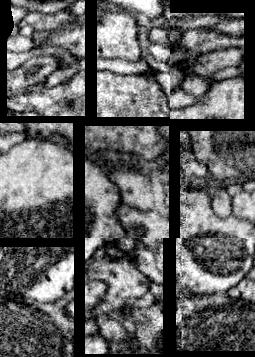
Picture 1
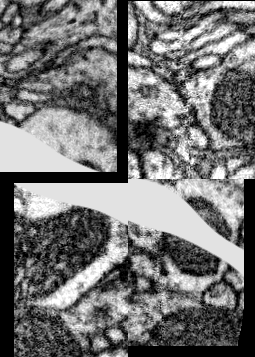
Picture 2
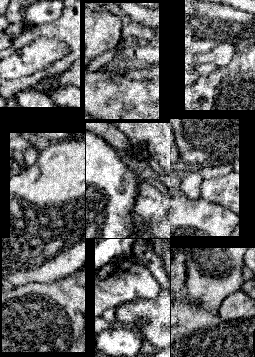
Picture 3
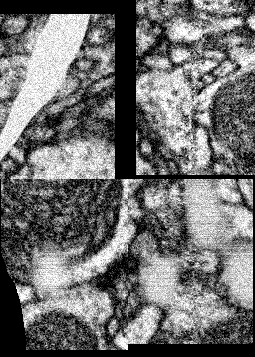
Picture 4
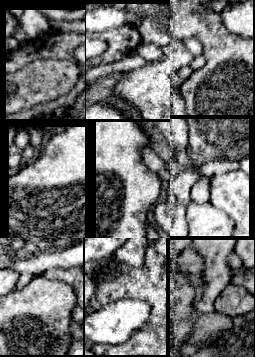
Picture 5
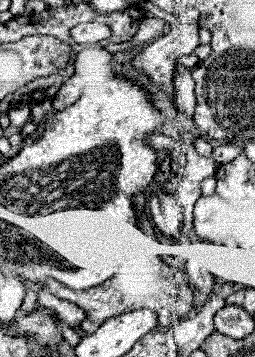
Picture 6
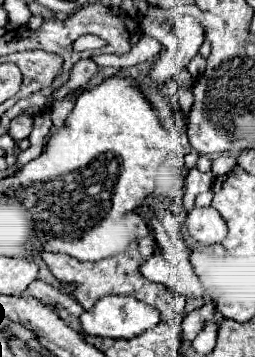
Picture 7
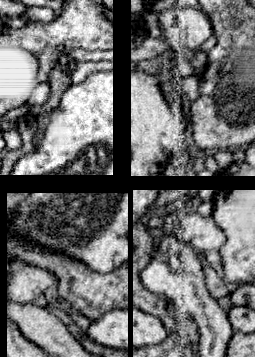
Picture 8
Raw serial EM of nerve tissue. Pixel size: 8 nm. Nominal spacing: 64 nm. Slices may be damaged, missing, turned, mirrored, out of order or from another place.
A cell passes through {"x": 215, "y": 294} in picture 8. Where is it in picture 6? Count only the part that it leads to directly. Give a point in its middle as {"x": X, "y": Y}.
{"x": 192, "y": 267}

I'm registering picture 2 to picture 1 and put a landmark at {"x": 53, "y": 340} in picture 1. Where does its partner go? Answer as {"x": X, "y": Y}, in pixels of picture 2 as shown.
{"x": 70, "y": 349}

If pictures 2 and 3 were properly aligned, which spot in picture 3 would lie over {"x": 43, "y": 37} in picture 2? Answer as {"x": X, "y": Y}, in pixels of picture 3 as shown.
{"x": 44, "y": 38}

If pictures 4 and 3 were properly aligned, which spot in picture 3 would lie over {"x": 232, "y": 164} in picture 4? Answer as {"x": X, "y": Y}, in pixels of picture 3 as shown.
{"x": 194, "y": 158}

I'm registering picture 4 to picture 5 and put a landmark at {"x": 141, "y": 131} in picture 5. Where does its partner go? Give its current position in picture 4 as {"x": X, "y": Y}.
{"x": 149, "y": 130}

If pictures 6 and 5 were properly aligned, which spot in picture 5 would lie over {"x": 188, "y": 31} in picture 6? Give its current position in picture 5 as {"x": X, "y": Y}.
{"x": 182, "y": 43}

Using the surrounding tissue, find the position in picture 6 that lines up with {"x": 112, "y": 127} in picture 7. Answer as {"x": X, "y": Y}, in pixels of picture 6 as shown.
{"x": 115, "y": 113}

